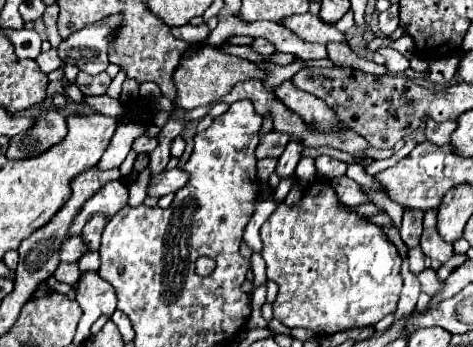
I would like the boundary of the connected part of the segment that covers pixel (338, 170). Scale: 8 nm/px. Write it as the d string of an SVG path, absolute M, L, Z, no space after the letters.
M318 155L316 157L316 171L326 175L326 177L342 177L346 173L346 163L338 161L338 159L332 159L328 155Z

